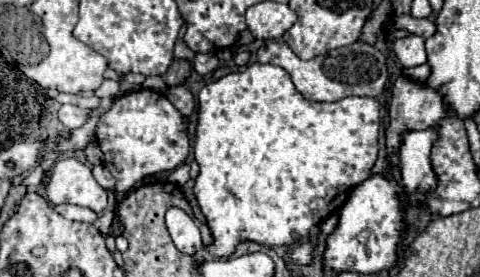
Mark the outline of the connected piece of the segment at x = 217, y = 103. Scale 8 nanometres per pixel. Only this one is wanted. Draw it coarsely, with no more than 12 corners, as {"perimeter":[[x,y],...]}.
{"perimeter":[[273,64],[199,92],[207,250],[291,246],[377,160],[377,98]]}

